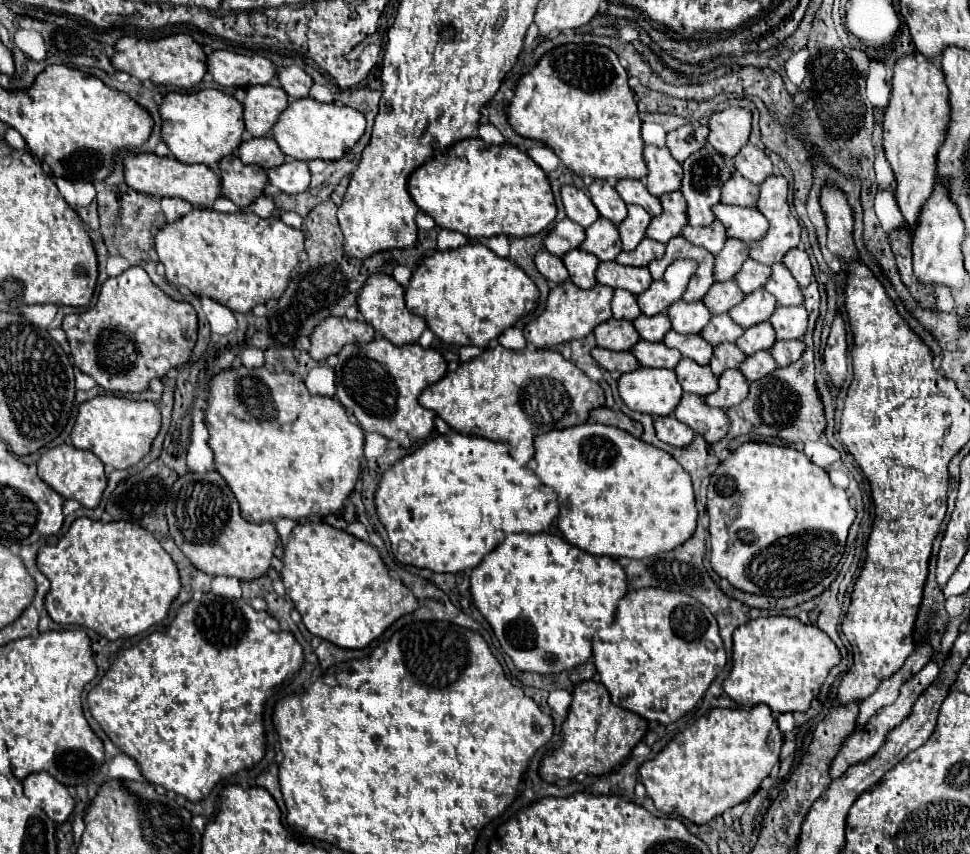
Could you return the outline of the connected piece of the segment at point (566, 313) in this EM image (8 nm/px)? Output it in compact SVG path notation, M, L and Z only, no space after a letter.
M566 280L566 282L562 282L550 290L544 314L526 324L524 336L536 348L554 348L558 344L566 344L566 342L584 338L598 324L612 318L612 308L610 308L612 296L614 296L614 290L610 286L596 284L594 288L584 290L584 288L578 288L576 284L572 284L570 280Z

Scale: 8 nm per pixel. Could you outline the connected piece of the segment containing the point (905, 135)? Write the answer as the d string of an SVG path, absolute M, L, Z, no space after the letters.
M904 56L894 66L890 106L884 114L884 152L896 178L896 202L908 228L916 228L922 206L934 192L936 184L936 152L944 142L948 124L948 88L936 62L924 56Z

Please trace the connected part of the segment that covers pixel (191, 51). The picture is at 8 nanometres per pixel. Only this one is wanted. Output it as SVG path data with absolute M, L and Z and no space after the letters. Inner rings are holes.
M174 34L160 40L138 40L124 36L116 42L116 52L112 56L112 66L120 72L128 72L138 80L150 80L154 84L176 86L182 90L192 90L208 72L206 54L200 44L196 44L186 34Z

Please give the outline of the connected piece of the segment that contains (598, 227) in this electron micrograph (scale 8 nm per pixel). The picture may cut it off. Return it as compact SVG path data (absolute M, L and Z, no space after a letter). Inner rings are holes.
M598 218L586 228L586 240L580 244L580 250L592 252L600 260L616 260L616 256L622 252L618 228L610 224L610 220Z

